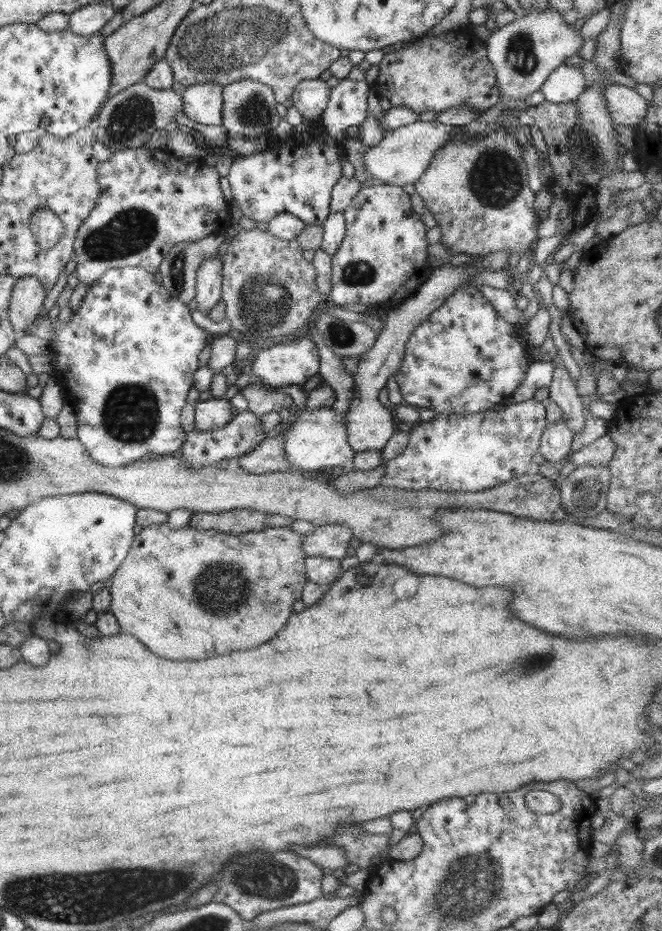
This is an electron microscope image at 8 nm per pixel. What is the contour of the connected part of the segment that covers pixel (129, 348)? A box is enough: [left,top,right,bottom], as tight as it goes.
[51,267,211,468]

